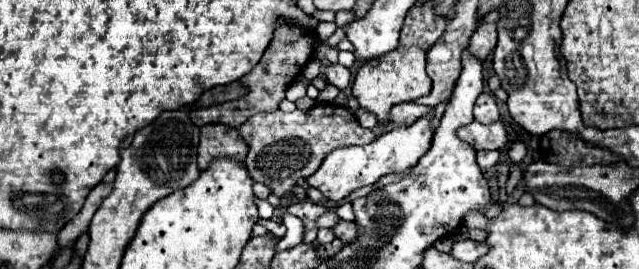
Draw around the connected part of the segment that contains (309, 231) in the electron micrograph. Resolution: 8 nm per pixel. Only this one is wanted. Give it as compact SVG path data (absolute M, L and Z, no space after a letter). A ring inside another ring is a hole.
M303 200L303 202L291 204L287 210L303 220L303 224L305 224L305 238L303 238L303 240L305 240L305 242L315 242L317 230L319 230L317 220L319 220L329 208L323 206L323 204L313 204L313 202L309 202L309 200Z

